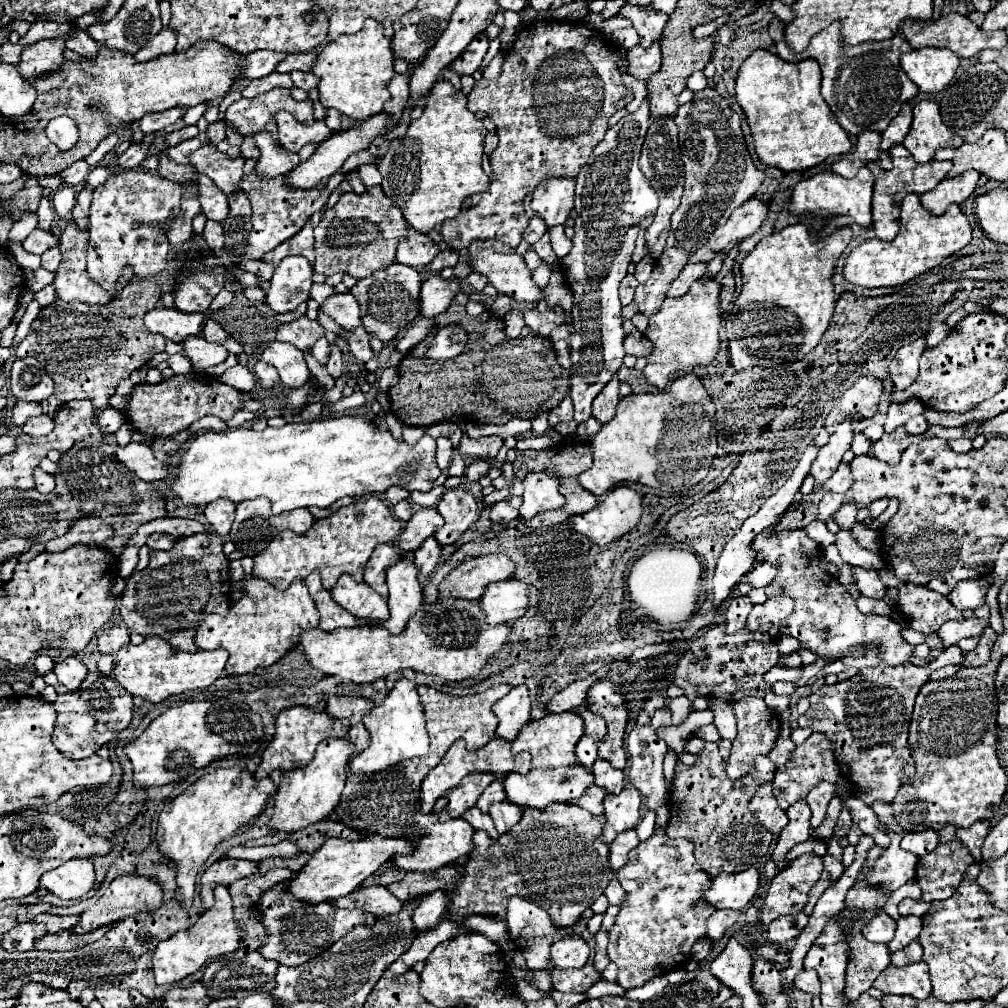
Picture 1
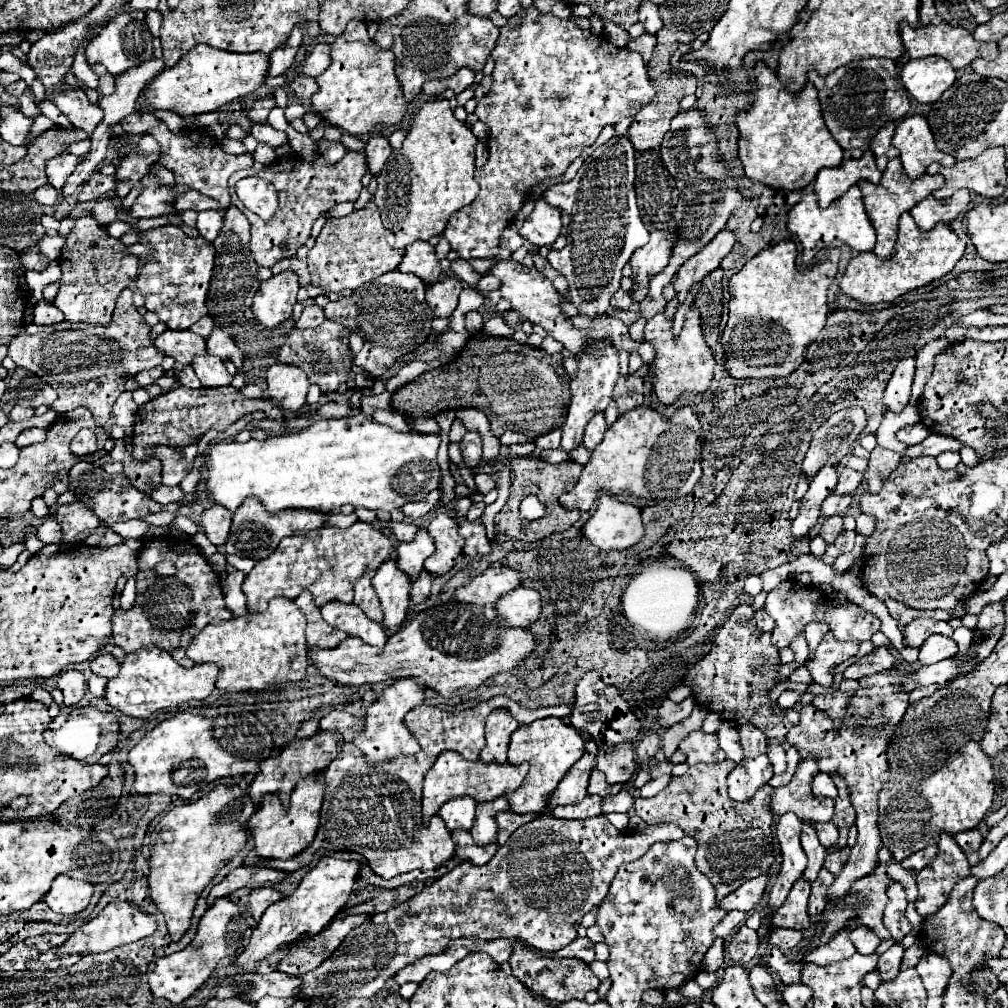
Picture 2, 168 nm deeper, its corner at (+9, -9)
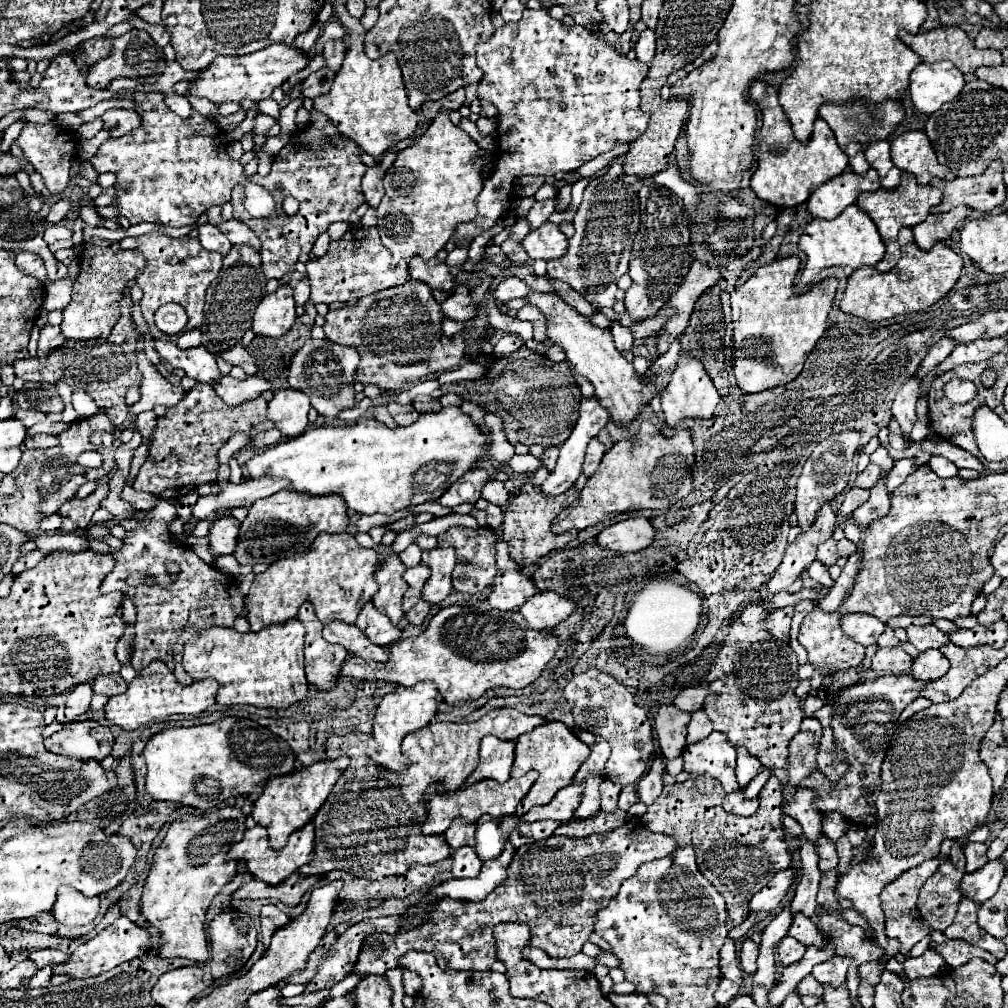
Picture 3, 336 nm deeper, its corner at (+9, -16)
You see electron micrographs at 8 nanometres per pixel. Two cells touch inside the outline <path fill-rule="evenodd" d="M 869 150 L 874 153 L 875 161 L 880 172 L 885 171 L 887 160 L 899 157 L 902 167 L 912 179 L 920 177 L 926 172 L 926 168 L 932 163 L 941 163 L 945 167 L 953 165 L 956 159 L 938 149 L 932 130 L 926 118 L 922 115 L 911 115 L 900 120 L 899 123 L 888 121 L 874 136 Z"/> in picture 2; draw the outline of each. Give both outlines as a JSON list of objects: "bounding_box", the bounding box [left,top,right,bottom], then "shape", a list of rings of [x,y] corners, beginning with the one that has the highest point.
[{"bounding_box":[892,115,957,179],"shape":[[[922,115],[901,119],[892,136],[892,145],[898,149],[902,167],[912,179],[927,173],[926,168],[932,163],[950,167],[957,161],[938,149],[928,121]]]},{"bounding_box":[869,121,899,172],"shape":[[[888,121],[880,128],[880,131],[874,136],[869,150],[874,153],[875,161],[880,172],[885,171],[887,160],[893,157],[899,157],[899,151],[892,145],[892,136],[895,133],[897,123]]]}]

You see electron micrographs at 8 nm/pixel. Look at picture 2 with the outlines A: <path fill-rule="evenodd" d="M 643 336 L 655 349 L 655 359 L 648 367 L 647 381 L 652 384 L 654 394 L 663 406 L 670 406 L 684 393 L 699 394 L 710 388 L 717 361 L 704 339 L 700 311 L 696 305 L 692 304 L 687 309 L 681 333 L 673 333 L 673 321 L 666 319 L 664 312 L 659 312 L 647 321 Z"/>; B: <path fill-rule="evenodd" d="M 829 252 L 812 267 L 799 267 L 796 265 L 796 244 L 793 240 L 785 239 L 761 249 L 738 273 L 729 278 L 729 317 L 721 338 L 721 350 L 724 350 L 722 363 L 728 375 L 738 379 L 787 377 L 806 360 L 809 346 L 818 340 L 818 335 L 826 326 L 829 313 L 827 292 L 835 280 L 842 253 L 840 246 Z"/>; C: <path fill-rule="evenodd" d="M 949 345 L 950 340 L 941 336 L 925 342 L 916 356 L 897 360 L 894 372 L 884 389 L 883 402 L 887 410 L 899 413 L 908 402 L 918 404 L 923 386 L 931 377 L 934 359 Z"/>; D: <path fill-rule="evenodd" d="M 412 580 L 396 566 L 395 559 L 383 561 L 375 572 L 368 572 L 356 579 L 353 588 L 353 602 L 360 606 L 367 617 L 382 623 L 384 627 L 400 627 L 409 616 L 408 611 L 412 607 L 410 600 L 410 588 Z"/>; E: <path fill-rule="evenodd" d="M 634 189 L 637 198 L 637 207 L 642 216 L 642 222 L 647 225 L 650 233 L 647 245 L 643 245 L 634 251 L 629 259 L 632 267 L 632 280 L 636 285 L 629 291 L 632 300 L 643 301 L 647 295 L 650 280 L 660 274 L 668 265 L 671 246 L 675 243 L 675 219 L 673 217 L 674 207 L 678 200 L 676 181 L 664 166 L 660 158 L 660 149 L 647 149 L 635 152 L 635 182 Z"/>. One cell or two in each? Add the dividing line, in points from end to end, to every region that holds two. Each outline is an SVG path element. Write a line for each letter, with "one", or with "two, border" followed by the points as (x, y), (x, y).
A: one
B: one
C: two, border (915, 356), (914, 376), (910, 388), (909, 401)
D: two, border (374, 573), (370, 582), (379, 600), (383, 615), (382, 622)
E: one

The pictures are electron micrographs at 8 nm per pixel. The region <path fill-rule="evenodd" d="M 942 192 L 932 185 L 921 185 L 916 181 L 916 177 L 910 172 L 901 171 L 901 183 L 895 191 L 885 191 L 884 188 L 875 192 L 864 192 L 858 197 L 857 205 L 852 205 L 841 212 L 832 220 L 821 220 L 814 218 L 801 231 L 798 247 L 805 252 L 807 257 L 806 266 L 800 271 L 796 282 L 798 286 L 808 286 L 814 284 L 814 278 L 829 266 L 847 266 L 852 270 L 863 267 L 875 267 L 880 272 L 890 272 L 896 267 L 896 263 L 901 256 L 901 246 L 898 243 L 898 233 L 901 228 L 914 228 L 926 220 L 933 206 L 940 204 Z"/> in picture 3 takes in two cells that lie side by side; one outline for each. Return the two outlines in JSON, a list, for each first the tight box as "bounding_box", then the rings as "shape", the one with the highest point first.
[{"bounding_box":[857,171,942,273],"shape":[[[901,171],[901,183],[895,191],[885,191],[884,188],[880,188],[875,192],[864,192],[858,197],[857,205],[872,219],[886,247],[885,258],[876,264],[875,269],[885,273],[896,267],[901,256],[901,246],[897,241],[901,228],[911,229],[924,222],[930,214],[930,209],[940,204],[941,200],[942,192],[939,188],[918,184],[916,177],[905,171]]]},{"bounding_box":[798,205,886,286],"shape":[[[852,205],[832,220],[814,218],[801,231],[798,244],[807,257],[806,266],[800,271],[798,286],[814,284],[814,278],[829,266],[847,266],[852,270],[863,267],[876,267],[885,258],[886,247],[872,219],[858,205]]]}]

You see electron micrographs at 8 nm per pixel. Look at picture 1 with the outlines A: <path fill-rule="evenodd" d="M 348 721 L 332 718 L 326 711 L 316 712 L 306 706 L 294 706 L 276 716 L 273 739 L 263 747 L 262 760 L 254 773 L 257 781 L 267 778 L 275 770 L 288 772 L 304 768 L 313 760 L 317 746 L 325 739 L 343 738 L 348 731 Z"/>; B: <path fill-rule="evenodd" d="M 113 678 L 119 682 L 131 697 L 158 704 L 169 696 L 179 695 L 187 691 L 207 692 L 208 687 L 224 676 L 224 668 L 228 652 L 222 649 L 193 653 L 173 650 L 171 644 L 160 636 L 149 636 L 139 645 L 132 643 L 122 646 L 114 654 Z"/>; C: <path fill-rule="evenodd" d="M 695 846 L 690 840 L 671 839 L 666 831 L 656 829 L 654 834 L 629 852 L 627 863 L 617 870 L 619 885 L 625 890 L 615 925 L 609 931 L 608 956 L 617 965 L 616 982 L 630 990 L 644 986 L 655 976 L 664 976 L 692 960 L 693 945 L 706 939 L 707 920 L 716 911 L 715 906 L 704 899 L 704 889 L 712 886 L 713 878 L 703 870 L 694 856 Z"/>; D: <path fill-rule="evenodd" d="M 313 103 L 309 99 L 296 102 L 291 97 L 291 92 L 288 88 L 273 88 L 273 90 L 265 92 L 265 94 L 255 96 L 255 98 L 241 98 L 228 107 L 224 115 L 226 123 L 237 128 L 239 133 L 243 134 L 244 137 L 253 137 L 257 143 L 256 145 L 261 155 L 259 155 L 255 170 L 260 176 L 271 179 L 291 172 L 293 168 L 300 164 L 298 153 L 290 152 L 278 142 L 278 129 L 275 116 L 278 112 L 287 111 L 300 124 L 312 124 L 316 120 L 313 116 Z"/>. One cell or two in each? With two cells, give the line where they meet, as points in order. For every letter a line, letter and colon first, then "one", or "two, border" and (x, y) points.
A: one
B: one
C: one
D: two, border (253, 137), (259, 131), (266, 130), (277, 139)

